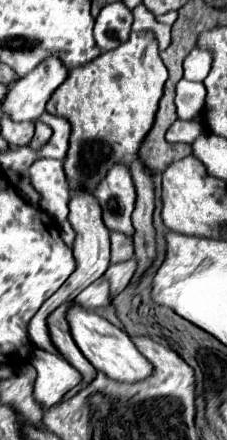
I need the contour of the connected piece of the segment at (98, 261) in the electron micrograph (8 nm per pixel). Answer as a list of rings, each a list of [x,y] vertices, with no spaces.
[[[73,188],[71,190],[71,198],[69,198],[69,218],[67,218],[75,230],[75,242],[73,242],[73,256],[77,260],[77,270],[73,276],[67,278],[67,282],[41,306],[41,310],[33,316],[33,320],[29,322],[29,338],[31,342],[41,348],[41,350],[47,350],[47,352],[55,352],[53,350],[53,344],[49,342],[49,332],[47,332],[47,326],[45,326],[45,320],[47,316],[59,308],[61,304],[69,302],[69,300],[75,300],[77,294],[81,290],[85,290],[89,284],[93,284],[95,280],[99,280],[105,270],[109,268],[109,258],[111,258],[111,242],[109,242],[109,230],[103,222],[103,216],[101,216],[101,206],[97,202],[97,198],[87,192],[85,188]]]

